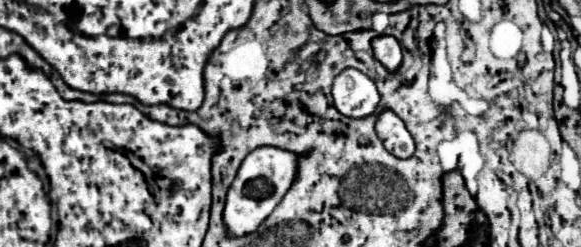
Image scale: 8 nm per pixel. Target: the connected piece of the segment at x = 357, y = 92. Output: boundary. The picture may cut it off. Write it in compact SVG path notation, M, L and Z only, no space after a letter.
M345 69L335 77L333 103L345 117L369 117L379 107L375 83L357 69Z

